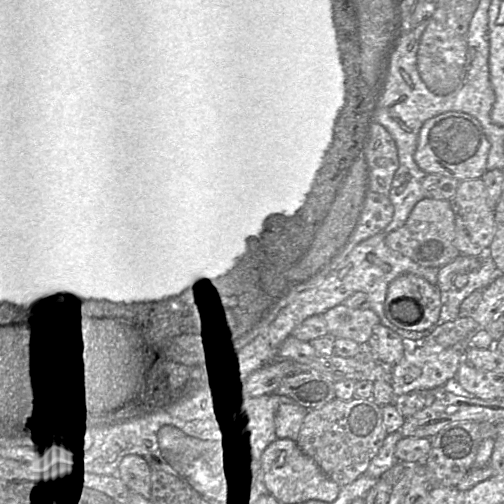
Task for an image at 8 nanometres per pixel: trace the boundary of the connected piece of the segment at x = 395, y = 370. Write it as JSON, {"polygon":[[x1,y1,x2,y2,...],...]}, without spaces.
{"polygon":[[408,345,402,359,392,366,392,389,395,398,410,392,440,388,448,381,455,379,459,365,464,361,464,350,461,347,445,349]]}

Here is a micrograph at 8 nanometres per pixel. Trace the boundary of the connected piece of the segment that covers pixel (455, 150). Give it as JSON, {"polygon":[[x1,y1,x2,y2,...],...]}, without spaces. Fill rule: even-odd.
{"polygon":[[446,112,424,123,414,157,426,174,440,174,461,182,483,177,487,171,490,146,480,122,475,117,464,112]]}

